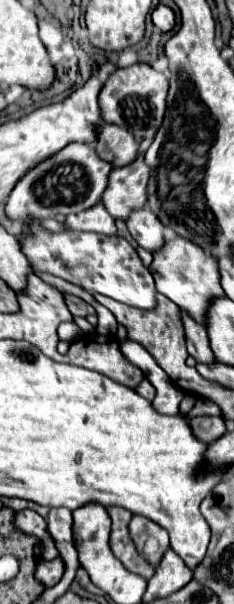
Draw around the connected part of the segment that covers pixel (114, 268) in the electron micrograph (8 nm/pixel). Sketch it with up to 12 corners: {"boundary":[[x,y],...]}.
{"boundary":[[23,228],[21,250],[89,294],[153,310],[157,290],[121,236]]}

